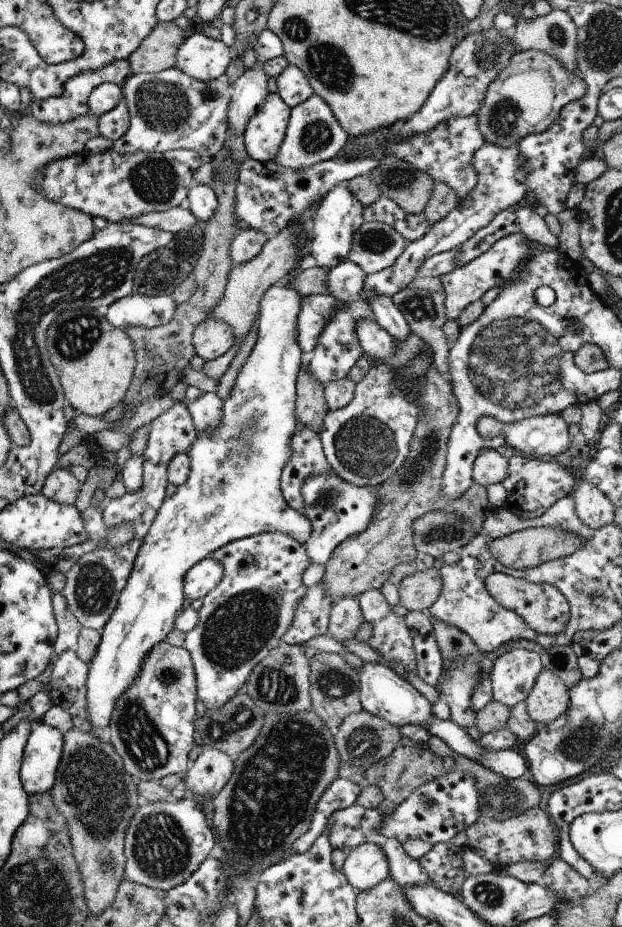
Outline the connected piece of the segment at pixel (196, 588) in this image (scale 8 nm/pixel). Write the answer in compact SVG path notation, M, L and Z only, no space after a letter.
M207 557L187 572L183 592L190 600L204 598L220 584L226 569L215 558Z

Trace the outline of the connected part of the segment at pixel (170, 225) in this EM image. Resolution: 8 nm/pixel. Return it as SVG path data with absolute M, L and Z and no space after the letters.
M184 206L159 213L146 213L137 219L128 220L134 224L158 227L172 234L199 227L200 221Z

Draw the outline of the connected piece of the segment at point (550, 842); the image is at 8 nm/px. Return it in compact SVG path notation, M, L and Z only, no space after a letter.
M534 807L528 809L524 814L509 818L505 821L497 821L488 817L478 817L465 830L468 839L467 848L478 853L482 858L491 862L497 869L510 866L512 863L520 861L540 861L546 862L552 858L558 847L558 835L554 832L556 825L550 822L550 816L542 808Z

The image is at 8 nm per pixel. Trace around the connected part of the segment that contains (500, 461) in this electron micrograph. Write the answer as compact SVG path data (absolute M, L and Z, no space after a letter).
M485 449L474 461L472 478L474 483L487 487L496 483L501 483L508 474L509 460L503 456L502 450Z

